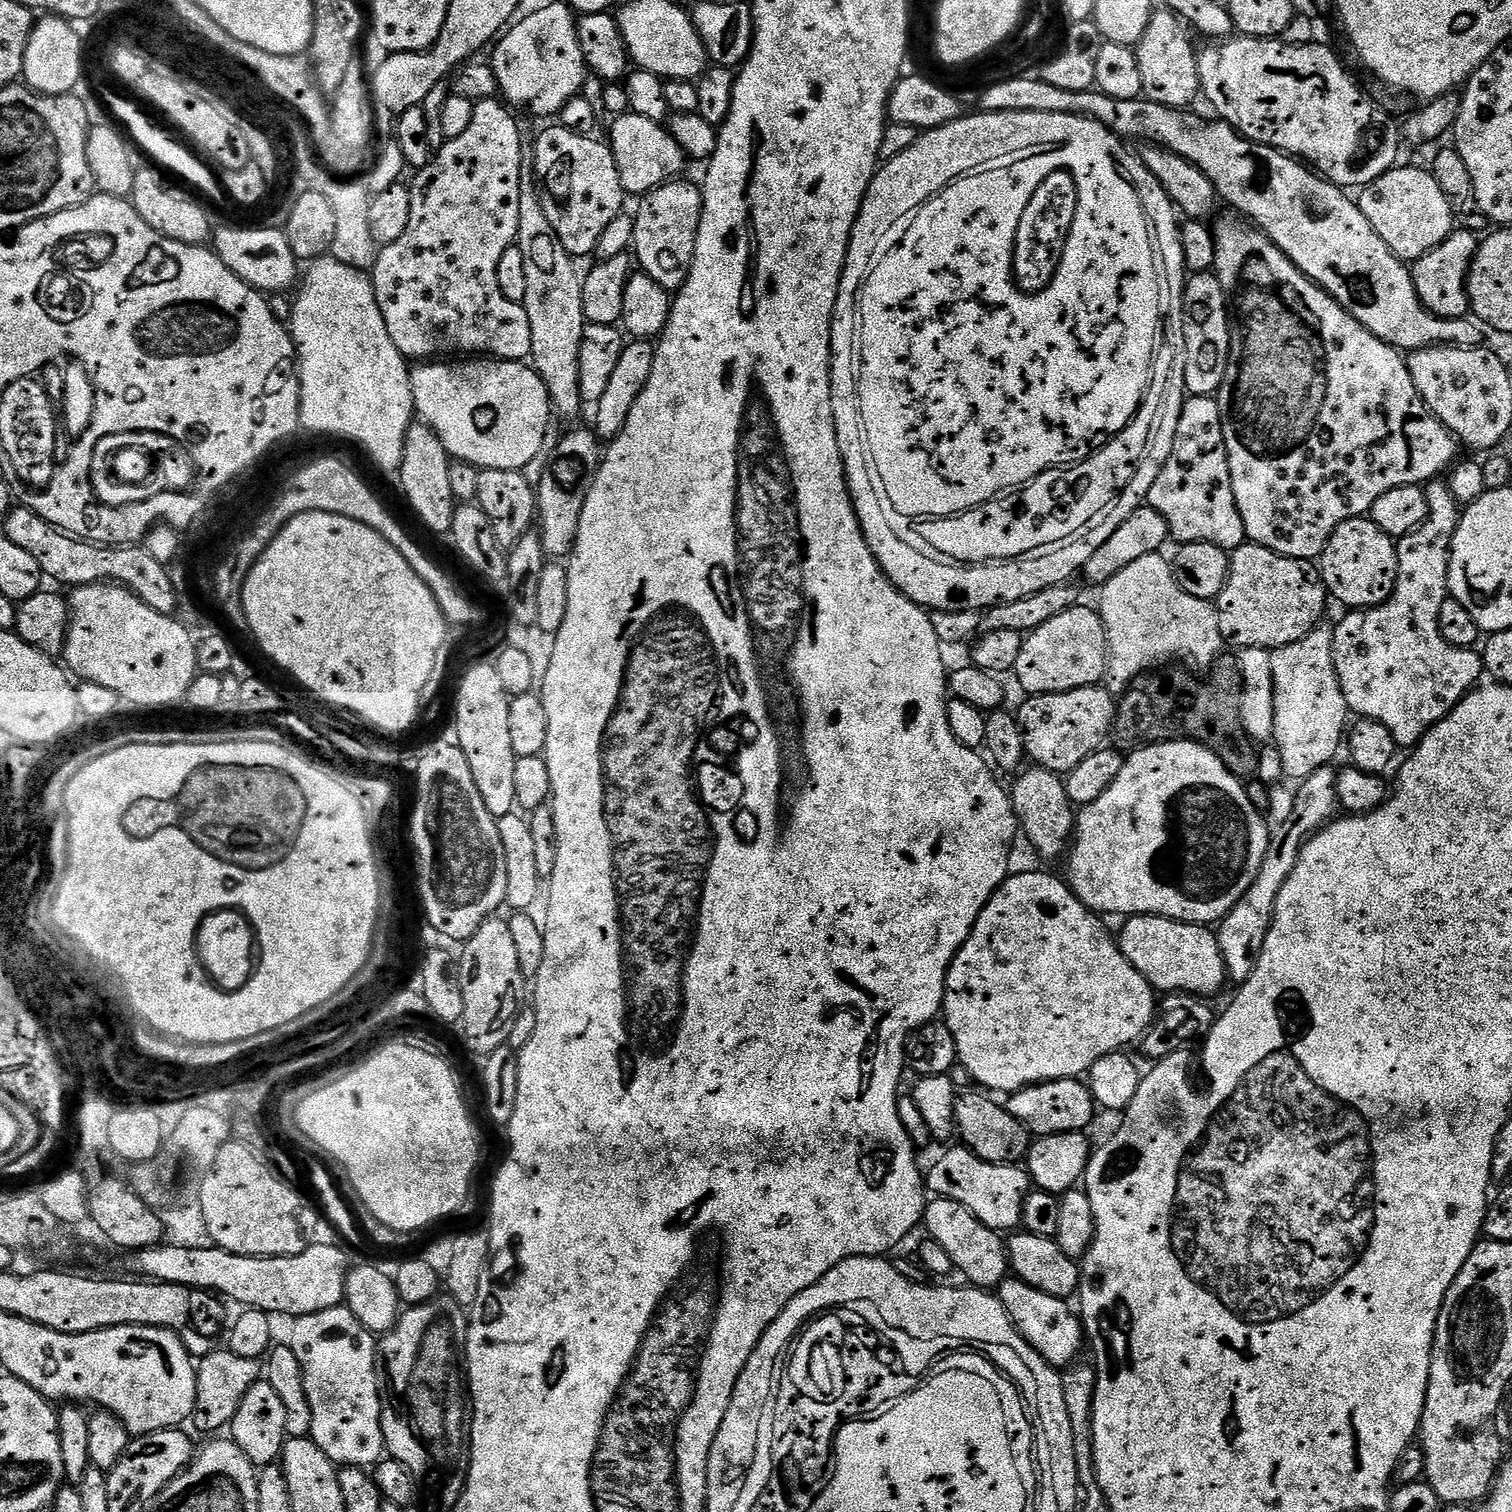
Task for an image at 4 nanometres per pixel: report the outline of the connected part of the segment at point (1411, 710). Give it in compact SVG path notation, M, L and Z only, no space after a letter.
M1444 482L1429 483L1424 488L1424 493L1428 503L1426 522L1422 522L1422 526L1418 526L1418 530L1409 536L1396 540L1398 582L1394 586L1392 597L1373 608L1349 611L1348 617L1340 625L1335 625L1333 634L1334 666L1337 668L1338 682L1341 683L1349 713L1366 720L1382 722L1382 726L1394 734L1394 742L1400 750L1415 748L1437 722L1446 718L1446 714L1450 714L1450 710L1454 710L1454 706L1458 706L1481 683L1480 676L1485 675L1483 655L1479 651L1459 648L1446 642L1446 638L1442 638L1439 622L1442 602L1450 596L1450 554L1452 539L1460 525L1461 505L1456 503L1454 494Z

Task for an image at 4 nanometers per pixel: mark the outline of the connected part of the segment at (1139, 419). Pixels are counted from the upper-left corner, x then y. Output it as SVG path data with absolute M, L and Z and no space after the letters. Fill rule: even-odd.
M973 111L973 116L962 114L954 122L946 126L929 128L921 131L917 135L914 146L910 150L902 150L898 158L887 161L877 171L876 177L870 182L870 186L864 195L864 201L860 207L859 214L856 215L852 237L848 243L848 257L844 263L844 273L840 279L840 293L836 299L836 315L832 318L832 405L834 406L834 426L838 434L838 446L844 459L844 472L848 475L848 491L852 493L852 505L856 507L856 517L860 520L860 528L864 531L866 542L874 554L874 558L880 563L880 568L888 575L890 581L899 592L904 593L907 600L913 600L925 610L932 612L938 611L976 611L997 608L1010 602L1018 602L1018 598L1030 598L1030 594L1038 594L1038 590L1046 590L1050 586L1069 583L1073 579L1072 575L1079 573L1083 569L1084 563L1134 514L1134 510L1141 507L1148 499L1150 486L1154 486L1154 478L1162 470L1166 458L1170 458L1170 450L1174 446L1174 438L1178 430L1178 416L1182 414L1182 406L1186 399L1184 390L1184 285L1186 283L1186 271L1184 264L1189 269L1189 273L1212 272L1214 262L1214 242L1212 229L1203 220L1183 221L1181 226L1176 221L1178 209L1172 200L1166 194L1166 190L1146 170L1146 166L1140 161L1139 155L1132 152L1127 143L1115 136L1106 126L1102 126L1097 120L1090 119L1089 116L1075 116L1074 114L1038 114L1037 112L981 112ZM1055 172L1070 172L1076 183L1076 212L1072 215L1072 229L1068 232L1068 241L1066 250L1062 254L1062 262L1046 290L1042 290L1036 295L1035 299L1025 299L1025 295L1019 295L1015 289L1016 281L1012 274L1012 255L1016 245L1016 235L1018 234L1018 222L1022 222L1022 214L1026 214L1026 206L1030 206L1030 198L1038 186L1042 186L1044 179ZM1156 260L1160 264L1172 264L1172 300L1168 300L1168 305L1162 304L1162 288L1160 288L1160 278L1158 278L1158 268ZM1144 384L1154 384L1152 388L1152 397L1149 397L1148 408L1144 408L1141 414L1138 414L1130 424L1124 424L1128 416L1132 416L1132 408L1136 408L1136 400L1140 400L1140 392L1144 392ZM998 438L1006 438L1008 442L1016 440L1016 448L996 448Z

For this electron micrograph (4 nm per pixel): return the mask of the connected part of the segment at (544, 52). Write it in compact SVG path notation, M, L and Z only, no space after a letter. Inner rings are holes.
M564 2L544 4L529 16L522 16L494 44L490 67L496 75L499 95L513 109L525 108L536 116L559 117L566 102L581 95L584 77L590 72L578 38L577 17Z

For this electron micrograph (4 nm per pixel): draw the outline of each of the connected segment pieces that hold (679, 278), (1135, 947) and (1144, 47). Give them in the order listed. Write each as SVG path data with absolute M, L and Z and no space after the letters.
M685 178L669 180L653 192L644 193L640 209L634 212L634 260L639 271L645 272L669 294L680 291L694 262L694 246L698 238L698 222L702 222L704 194L699 183L691 184Z
M1130 916L1123 921L1123 924L1124 929L1122 929L1121 932L1118 932L1118 943L1122 950L1122 954L1130 961L1130 963L1132 963L1134 970L1138 970L1138 974L1142 974L1149 980L1157 993L1167 994L1169 992L1182 992L1189 996L1212 998L1212 995L1214 995L1223 984L1226 984L1226 981L1228 980L1228 971L1226 970L1226 962L1222 958L1222 946L1218 946L1218 938L1211 927L1203 924L1183 924L1177 920L1162 918L1161 916Z
M1153 11L1150 26L1142 34L1142 42L1136 44L1138 70L1142 74L1144 96L1167 108L1187 109L1201 95L1200 75L1198 74L1197 45L1192 45L1188 37L1189 29L1185 21L1174 12Z

